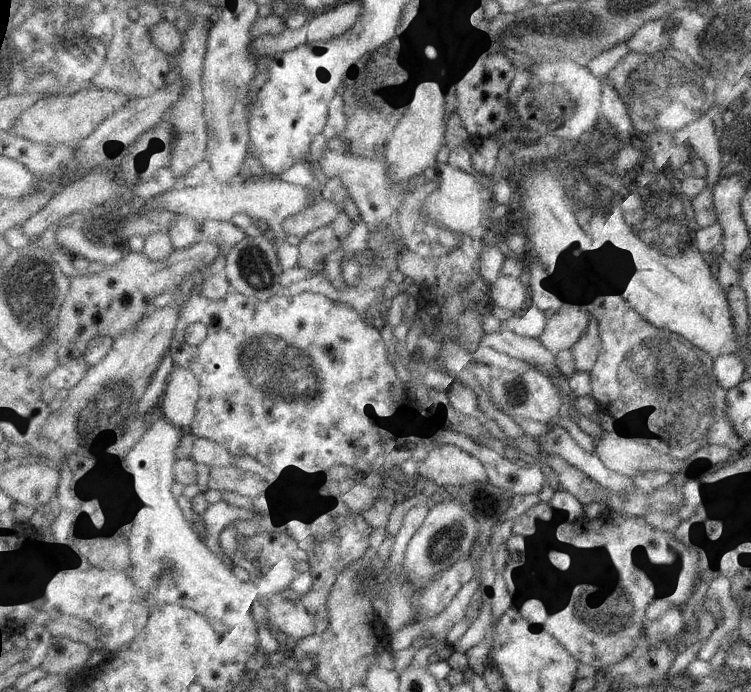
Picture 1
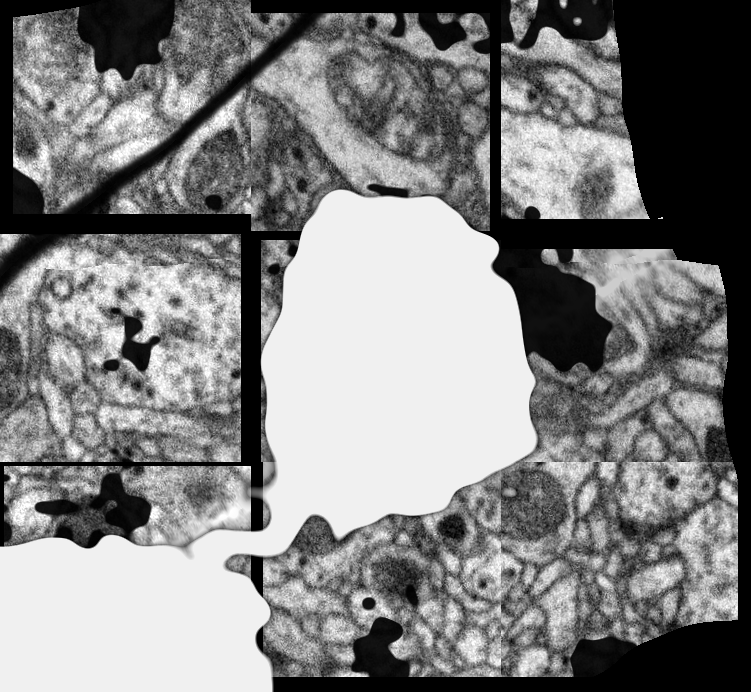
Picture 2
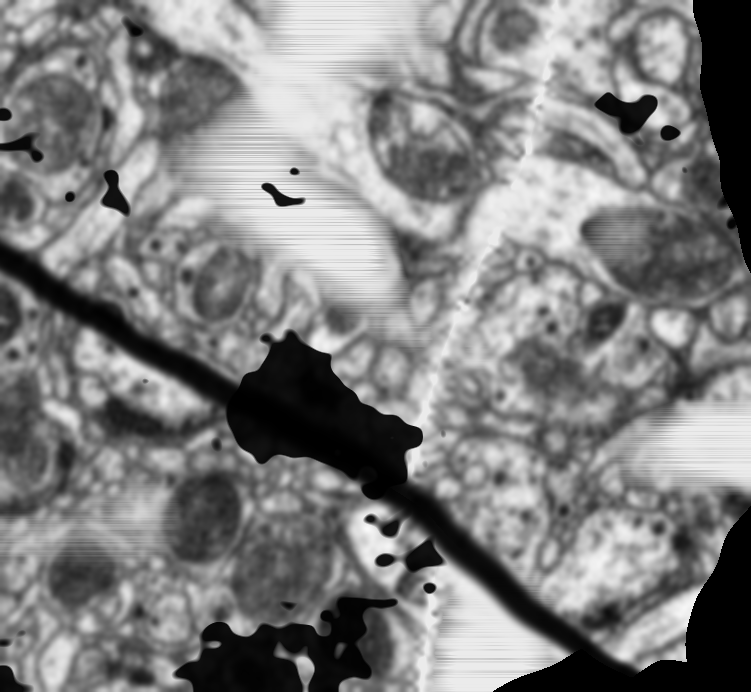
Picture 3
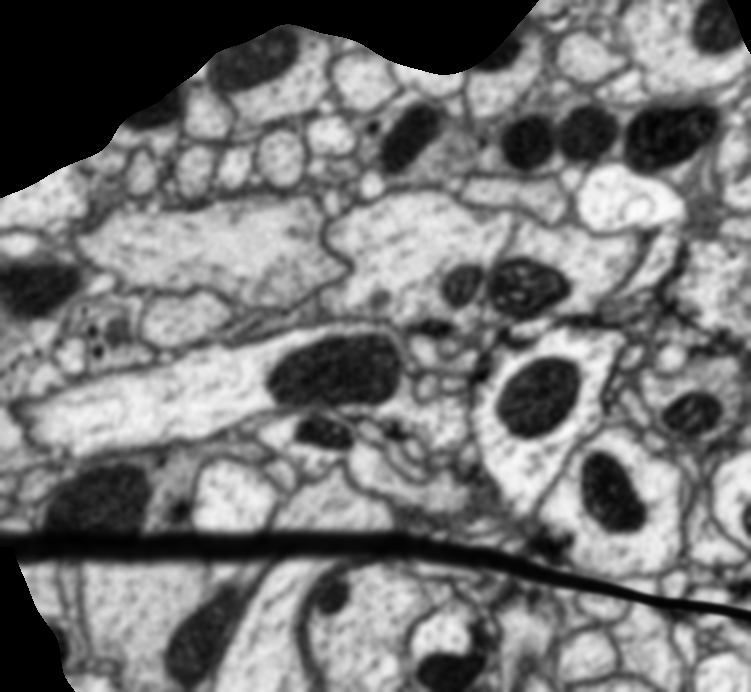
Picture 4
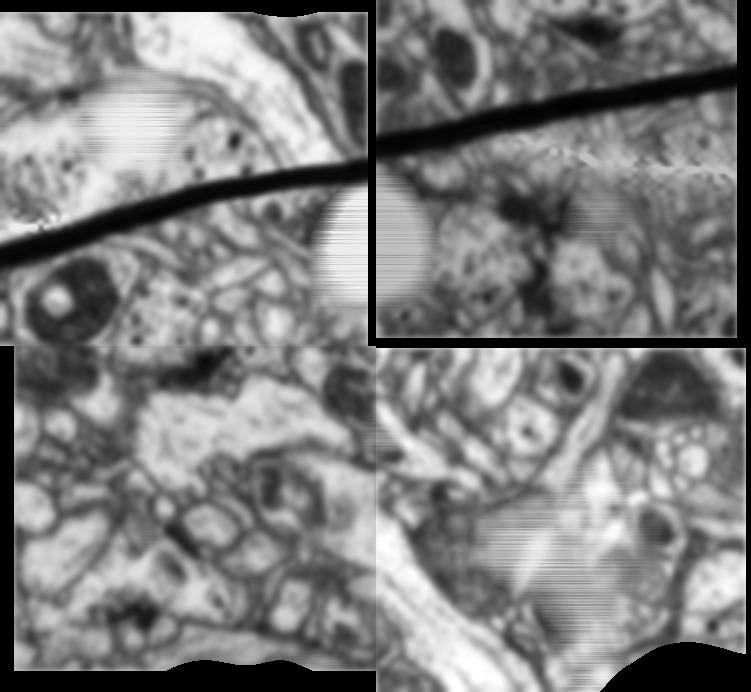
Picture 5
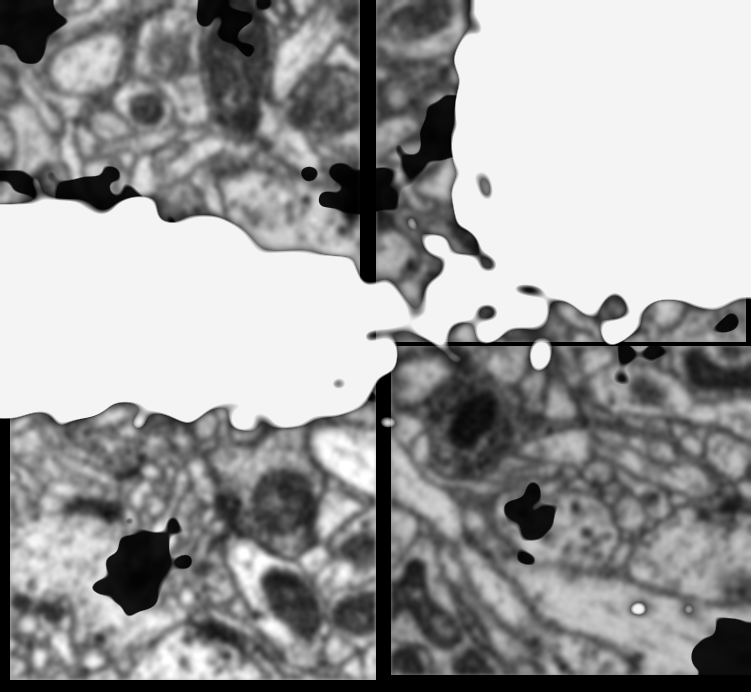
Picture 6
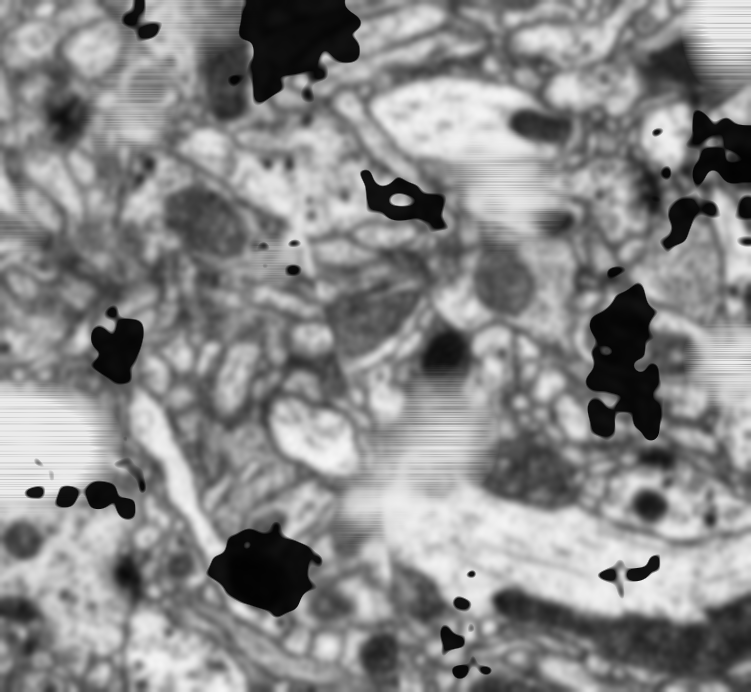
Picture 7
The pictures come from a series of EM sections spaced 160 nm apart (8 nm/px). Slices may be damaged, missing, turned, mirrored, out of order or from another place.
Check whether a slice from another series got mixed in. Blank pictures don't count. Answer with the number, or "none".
4

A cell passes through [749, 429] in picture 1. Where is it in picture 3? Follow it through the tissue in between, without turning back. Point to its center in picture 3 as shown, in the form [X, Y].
[677, 327]

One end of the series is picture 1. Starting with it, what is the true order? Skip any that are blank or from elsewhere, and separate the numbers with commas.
1, 2, 3, 5, 6, 7

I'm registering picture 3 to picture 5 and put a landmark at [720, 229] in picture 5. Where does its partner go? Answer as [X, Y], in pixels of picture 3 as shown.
[2, 429]

